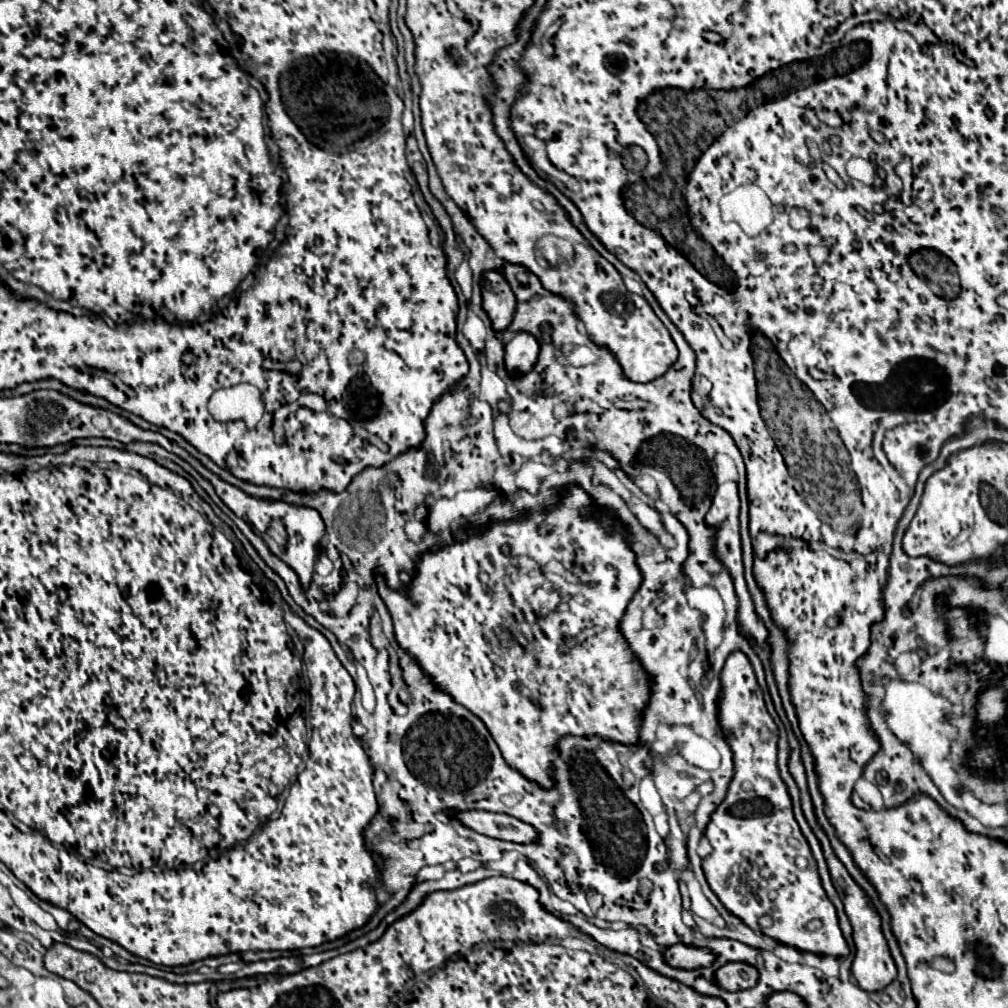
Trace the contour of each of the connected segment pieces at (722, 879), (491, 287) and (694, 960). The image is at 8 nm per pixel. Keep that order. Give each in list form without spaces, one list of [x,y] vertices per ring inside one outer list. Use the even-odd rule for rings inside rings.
[[[736,651],[726,659],[722,687],[720,725],[734,753],[734,779],[706,829],[714,847],[714,853],[702,863],[706,879],[722,905],[750,929],[802,951],[848,957],[850,947],[838,925],[836,907],[822,889],[810,845],[794,819],[792,799],[780,777],[776,753],[762,761],[766,759],[762,731],[768,729],[776,735],[778,727],[766,711],[756,673],[744,653]],[[762,915],[770,917],[768,927],[760,923]]]
[[[486,271],[482,275],[482,299],[482,307],[488,313],[492,327],[496,331],[504,331],[514,317],[516,297],[500,271]]]
[[[670,945],[664,951],[664,959],[672,967],[682,967],[682,969],[700,969],[708,967],[716,961],[716,953],[708,947],[694,947],[694,945]]]

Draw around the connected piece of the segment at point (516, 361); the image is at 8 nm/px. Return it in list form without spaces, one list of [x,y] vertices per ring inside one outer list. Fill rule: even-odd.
[[[516,333],[512,337],[512,341],[508,341],[508,345],[504,345],[506,349],[506,369],[510,371],[512,377],[524,375],[528,373],[538,357],[538,341],[536,337],[532,337],[530,333]]]

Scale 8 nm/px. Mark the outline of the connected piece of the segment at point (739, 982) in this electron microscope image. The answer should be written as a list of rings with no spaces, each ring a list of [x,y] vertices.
[[[726,963],[722,969],[718,969],[716,979],[724,989],[740,991],[756,985],[756,981],[760,979],[760,973],[756,967],[748,963]]]

